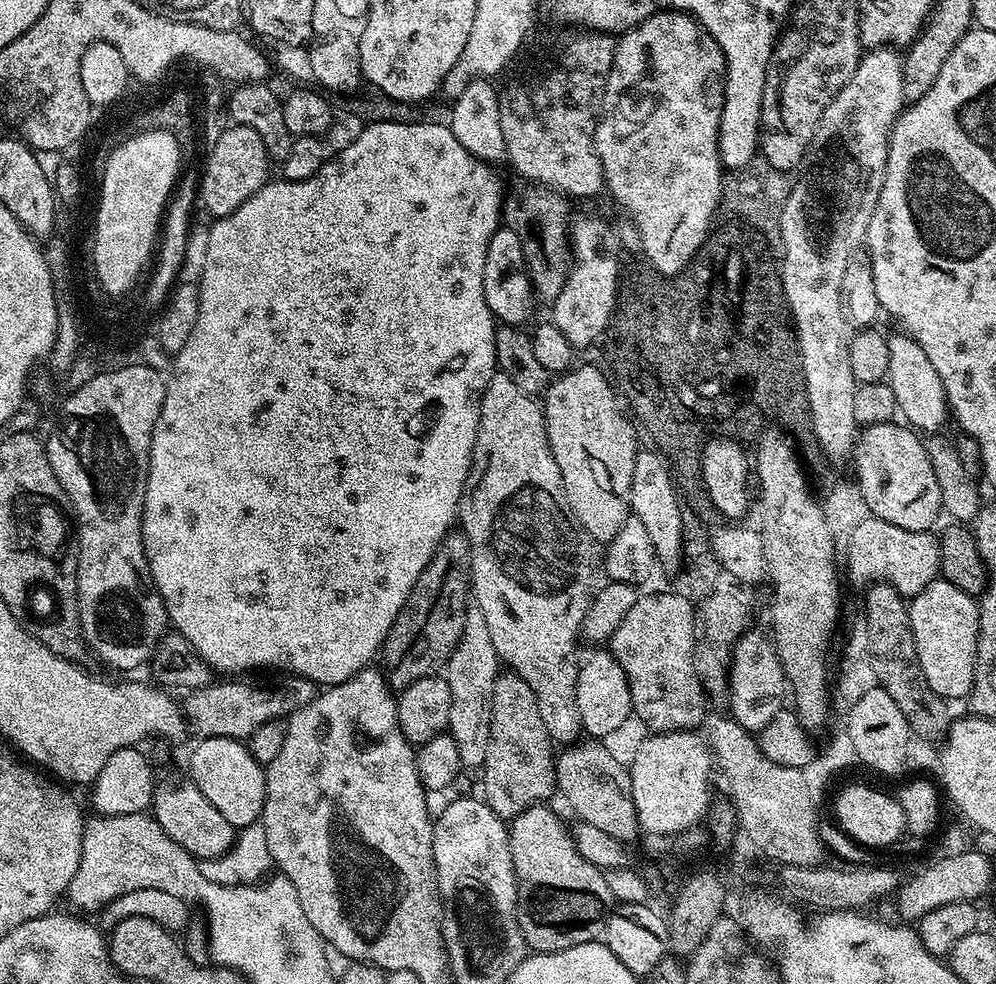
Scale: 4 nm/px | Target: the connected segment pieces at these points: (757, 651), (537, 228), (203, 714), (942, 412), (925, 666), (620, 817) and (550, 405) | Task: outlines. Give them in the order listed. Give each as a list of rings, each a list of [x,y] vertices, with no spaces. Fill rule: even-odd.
[[[753,630],[744,632],[731,650],[728,670],[730,715],[753,734],[759,733],[761,728],[766,727],[786,704],[784,665],[780,663],[775,643],[767,635],[765,636]]]
[[[539,186],[529,187],[529,192],[520,200],[520,224],[518,231],[522,242],[522,254],[526,258],[526,270],[532,283],[532,295],[544,306],[551,306],[562,293],[562,286],[568,277],[568,269],[572,262],[570,251],[570,215],[568,216],[569,197],[552,191],[551,188]]]
[[[232,678],[229,684],[219,684],[213,682],[204,688],[193,688],[187,693],[188,697],[183,697],[182,707],[188,722],[188,727],[193,733],[197,732],[197,737],[207,738],[230,738],[241,742],[247,741],[248,737],[258,730],[258,726],[266,726],[266,722],[271,720],[284,720],[289,714],[296,711],[298,705],[309,704],[318,695],[317,685],[311,682],[301,683],[301,688],[297,690],[296,696],[292,692],[287,692],[284,688],[272,688],[267,692],[264,688],[255,688],[252,684],[239,684],[239,679]]]
[[[903,334],[889,335],[888,349],[890,350],[890,366],[886,382],[890,386],[890,390],[894,390],[899,415],[905,416],[903,419],[917,433],[939,433],[940,427],[950,420],[948,395],[942,386],[942,378],[938,378],[938,370],[934,370],[930,358],[926,358],[926,350],[922,350],[922,346],[918,346],[918,342],[914,342],[914,338]]]
[[[937,578],[926,585],[918,595],[911,597],[908,604],[910,626],[914,634],[914,646],[918,650],[918,662],[930,690],[943,700],[963,701],[972,690],[976,647],[978,646],[979,603],[967,596],[949,580]]]
[[[588,738],[565,747],[561,751],[564,753],[556,756],[556,786],[583,823],[606,830],[610,838],[632,842],[641,835],[632,797],[632,774],[625,761],[623,764],[604,744],[607,743]]]
[[[584,364],[581,368],[573,366],[567,372],[557,375],[549,383],[542,396],[546,438],[550,442],[554,462],[558,462],[558,470],[562,474],[566,502],[570,502],[570,510],[579,520],[580,527],[596,542],[600,542],[600,540],[615,541],[619,532],[629,523],[631,483],[638,453],[637,429],[635,427],[632,429],[628,425],[627,418],[620,413],[620,408],[616,405],[617,393],[614,391],[609,377],[605,376],[592,364]]]

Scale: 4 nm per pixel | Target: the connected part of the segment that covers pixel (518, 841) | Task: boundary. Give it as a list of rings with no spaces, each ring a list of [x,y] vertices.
[[[547,803],[534,804],[508,824],[510,858],[516,871],[516,917],[525,945],[536,954],[557,952],[570,946],[582,946],[591,940],[600,940],[604,935],[608,914],[614,907],[607,875],[582,858],[569,825],[564,825],[559,814],[548,807]]]

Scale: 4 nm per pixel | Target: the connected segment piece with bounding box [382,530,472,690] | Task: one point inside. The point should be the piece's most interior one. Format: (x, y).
(431, 622)

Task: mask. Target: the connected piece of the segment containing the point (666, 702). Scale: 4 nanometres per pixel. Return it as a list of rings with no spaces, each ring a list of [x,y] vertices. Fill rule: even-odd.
[[[675,590],[669,592],[652,592],[649,596],[637,595],[634,606],[622,622],[618,622],[618,630],[606,641],[607,651],[622,666],[630,686],[632,711],[642,723],[653,733],[657,732],[683,732],[695,729],[705,719],[706,701],[700,680],[696,677],[692,665],[692,650],[694,638],[695,610],[685,597]]]

